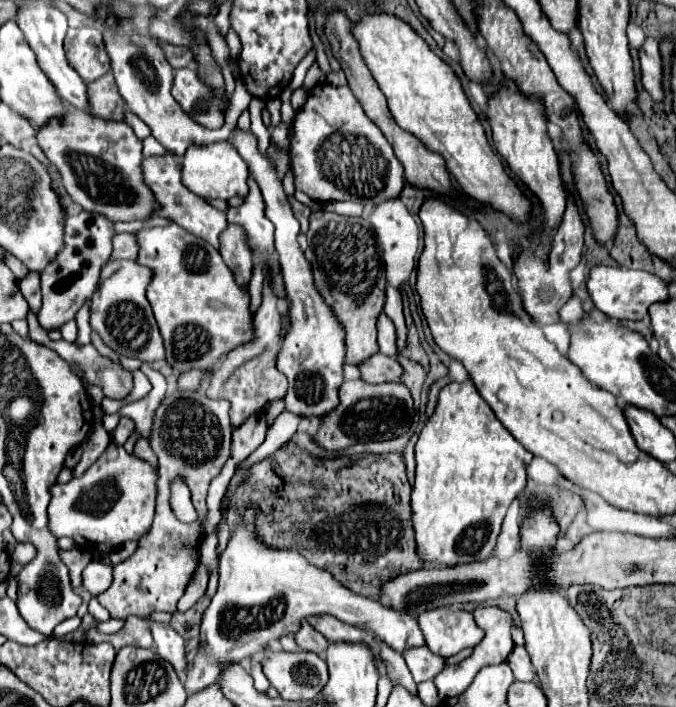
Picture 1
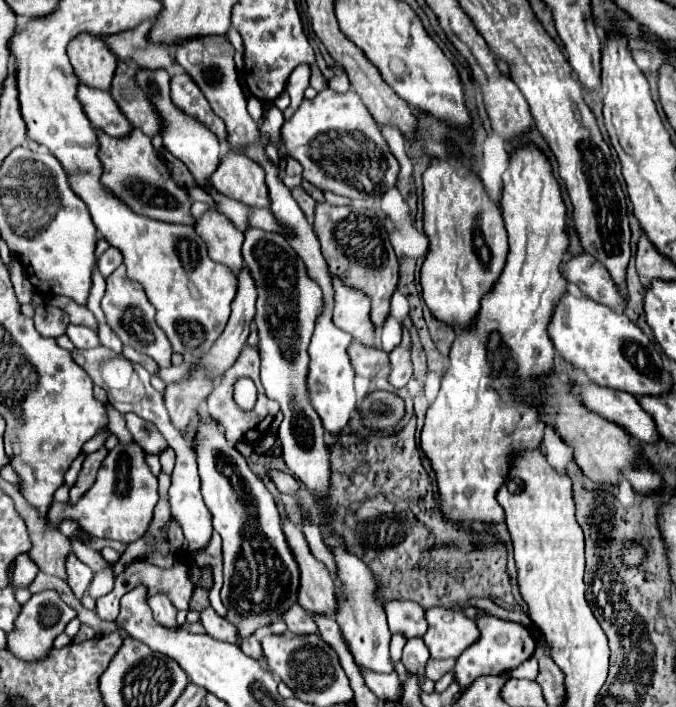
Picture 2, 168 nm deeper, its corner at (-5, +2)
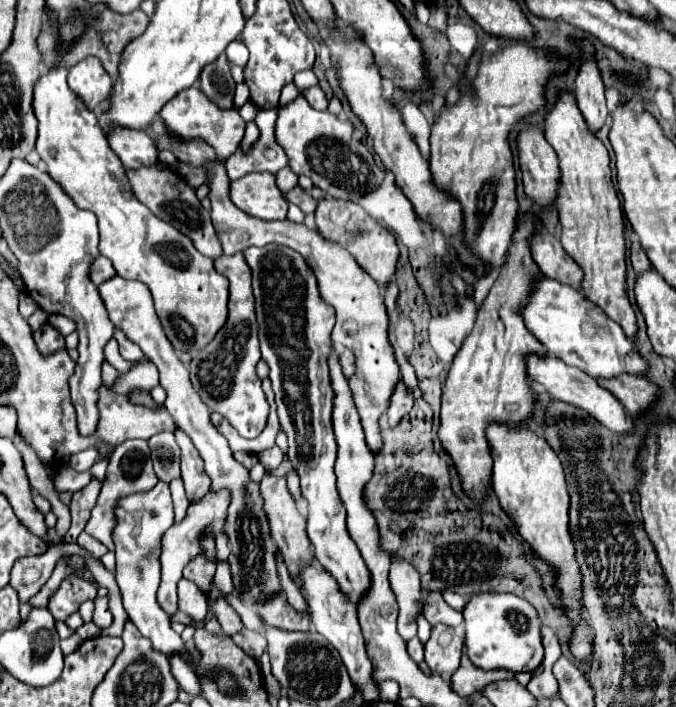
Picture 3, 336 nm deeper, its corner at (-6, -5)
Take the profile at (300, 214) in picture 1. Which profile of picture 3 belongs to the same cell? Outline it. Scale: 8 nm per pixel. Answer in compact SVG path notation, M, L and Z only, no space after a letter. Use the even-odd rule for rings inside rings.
M296 185L294 189L290 189L290 191L286 193L286 199L288 199L290 203L298 205L306 215L308 215L308 213L314 213L314 209L316 209L316 201L314 201L312 195L310 195L308 191L304 191L300 185Z

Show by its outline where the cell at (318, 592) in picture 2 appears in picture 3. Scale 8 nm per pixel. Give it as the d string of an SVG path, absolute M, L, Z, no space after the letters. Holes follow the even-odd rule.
M264 475L264 479L260 481L260 495L264 499L264 511L266 511L266 517L268 517L268 523L270 523L270 535L276 541L278 549L282 551L292 577L298 581L298 563L302 563L302 559L312 559L310 541L308 541L308 535L306 535L306 519L296 509L294 497L290 495L290 491L286 487L284 477Z

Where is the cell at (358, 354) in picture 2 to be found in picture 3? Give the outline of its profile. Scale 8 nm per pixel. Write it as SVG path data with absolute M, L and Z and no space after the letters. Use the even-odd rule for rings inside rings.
M342 349L342 353L338 355L338 363L342 367L344 377L350 377L354 373L354 353L350 349Z

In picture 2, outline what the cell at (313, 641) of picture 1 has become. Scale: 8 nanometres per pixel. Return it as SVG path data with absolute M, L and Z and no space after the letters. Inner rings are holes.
M299 604L289 608L289 612L285 612L285 624L287 624L289 634L295 634L295 636L319 634L315 620L311 620L311 616Z

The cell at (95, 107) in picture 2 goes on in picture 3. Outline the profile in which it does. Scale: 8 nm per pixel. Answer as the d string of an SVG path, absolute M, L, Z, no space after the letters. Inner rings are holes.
M114 131L114 135L108 135L108 143L126 169L152 167L158 163L158 147L146 131Z

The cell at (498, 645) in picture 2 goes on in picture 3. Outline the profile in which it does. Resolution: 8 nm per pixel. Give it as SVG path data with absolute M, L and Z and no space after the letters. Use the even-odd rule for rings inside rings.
M476 593L468 599L464 611L466 651L476 667L508 669L514 673L534 671L544 657L538 611L526 599L514 593Z

